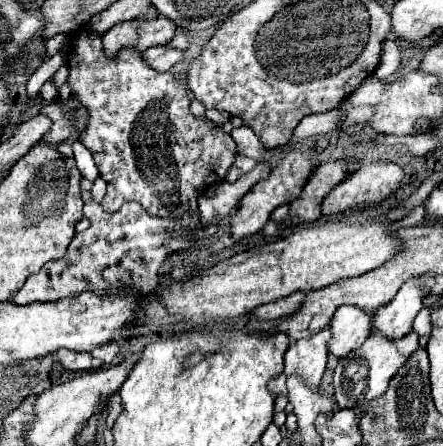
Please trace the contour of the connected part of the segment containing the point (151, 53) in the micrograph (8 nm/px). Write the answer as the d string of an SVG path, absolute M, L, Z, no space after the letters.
M153 46L141 52L143 60L149 64L149 68L157 70L157 72L167 72L175 62L179 62L183 58L183 50L175 50L175 48L167 48L167 46Z

